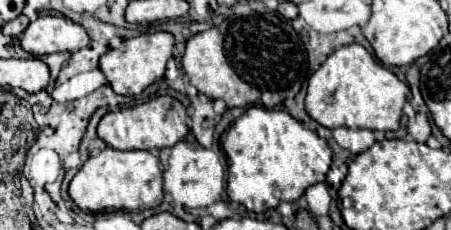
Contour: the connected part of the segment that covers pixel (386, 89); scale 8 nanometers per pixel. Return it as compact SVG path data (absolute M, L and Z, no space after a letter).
M345 45L333 51L327 61L311 75L307 87L307 113L323 127L353 127L371 131L399 129L401 111L409 87L385 69L363 45Z

